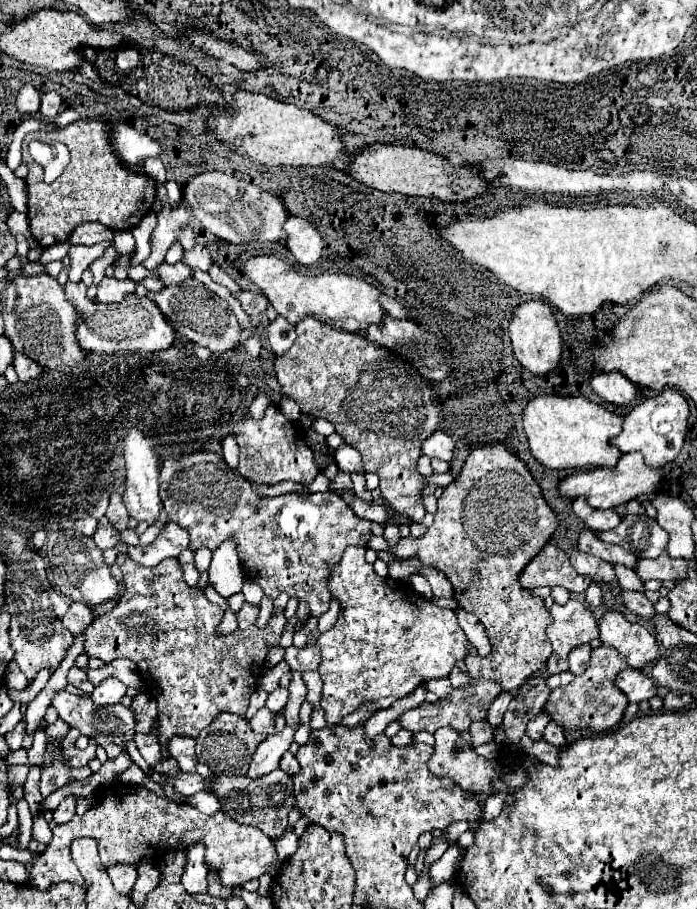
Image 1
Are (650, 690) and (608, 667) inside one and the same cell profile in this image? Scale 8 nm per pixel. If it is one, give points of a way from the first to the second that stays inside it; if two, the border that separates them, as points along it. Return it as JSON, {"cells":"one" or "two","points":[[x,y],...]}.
{"cells":"two","points":[[629,666],[619,672],[614,683],[626,695],[629,702]]}

